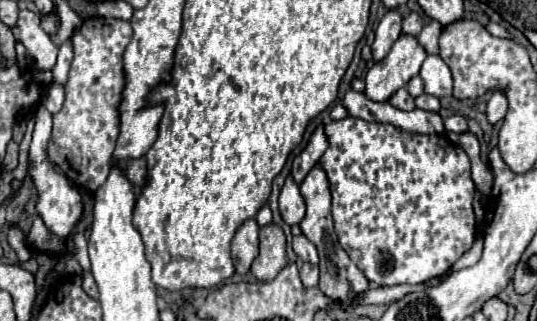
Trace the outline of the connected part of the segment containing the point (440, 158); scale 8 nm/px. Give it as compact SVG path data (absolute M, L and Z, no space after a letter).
M346 117L326 123L328 149L320 165L324 167L332 191L334 229L342 249L366 275L370 283L416 285L442 275L458 261L476 239L472 199L476 187L470 177L470 159L446 135L412 135L392 125Z

